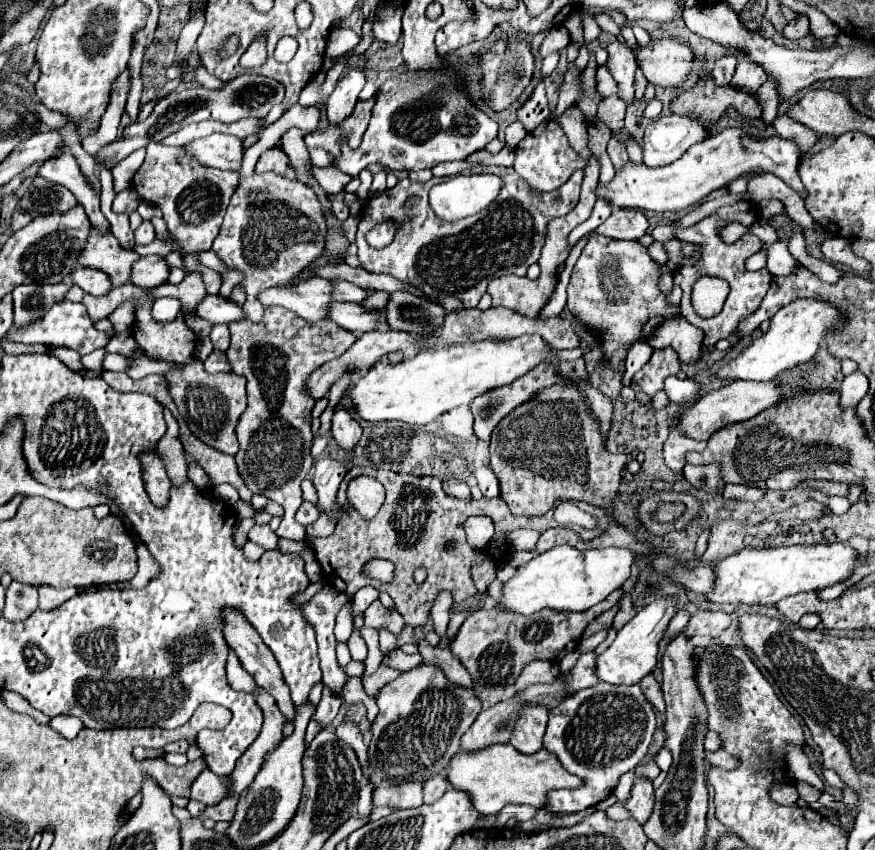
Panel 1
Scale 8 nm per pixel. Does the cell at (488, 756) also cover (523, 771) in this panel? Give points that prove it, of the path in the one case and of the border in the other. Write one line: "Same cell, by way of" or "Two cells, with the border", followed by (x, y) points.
Same cell, by way of (506, 771)

